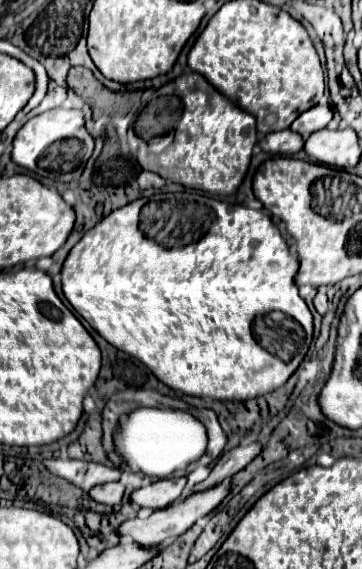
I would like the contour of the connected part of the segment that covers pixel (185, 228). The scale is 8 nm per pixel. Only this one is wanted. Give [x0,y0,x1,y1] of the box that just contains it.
[62,190,312,400]

